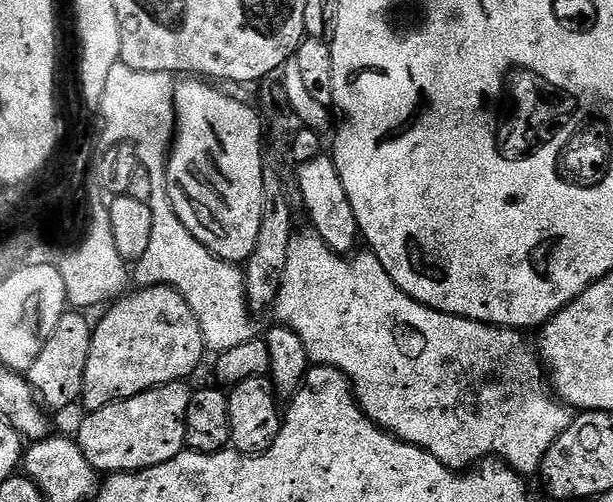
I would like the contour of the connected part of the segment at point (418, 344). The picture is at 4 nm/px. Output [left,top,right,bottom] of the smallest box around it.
[278,231,574,478]

